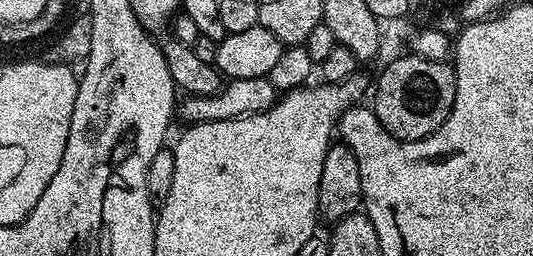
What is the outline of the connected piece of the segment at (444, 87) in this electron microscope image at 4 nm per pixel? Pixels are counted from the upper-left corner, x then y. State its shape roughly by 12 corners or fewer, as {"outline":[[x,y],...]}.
{"outline":[[413,54],[383,70],[372,112],[395,140],[432,135],[454,69]]}

